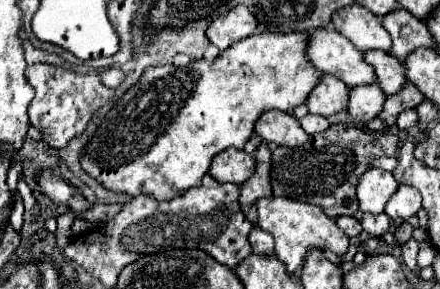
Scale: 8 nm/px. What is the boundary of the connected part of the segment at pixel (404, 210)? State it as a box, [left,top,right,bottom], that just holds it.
[385,185,421,219]

